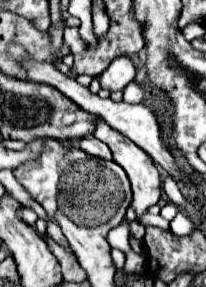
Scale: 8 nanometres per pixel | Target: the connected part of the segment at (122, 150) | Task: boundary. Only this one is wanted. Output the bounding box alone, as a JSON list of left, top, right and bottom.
[92,117,162,217]

